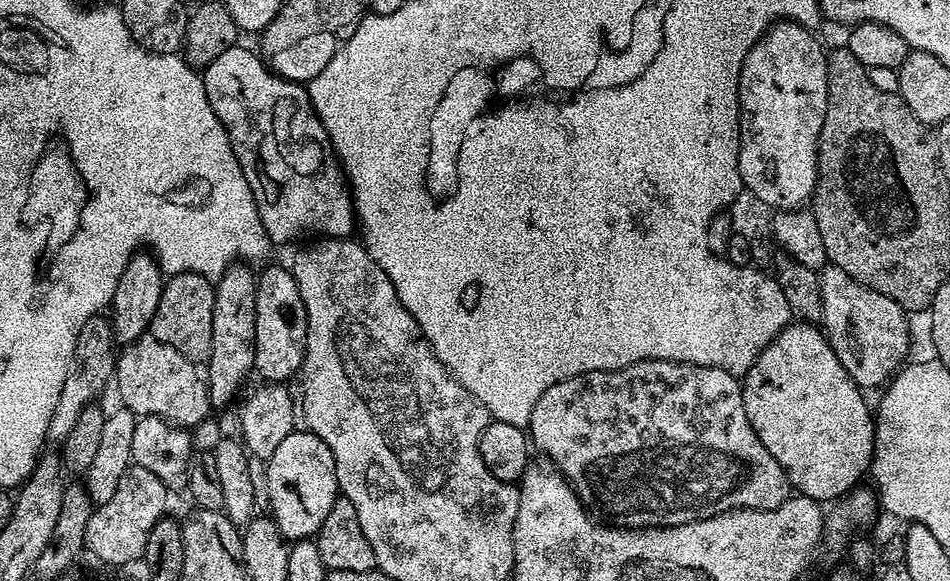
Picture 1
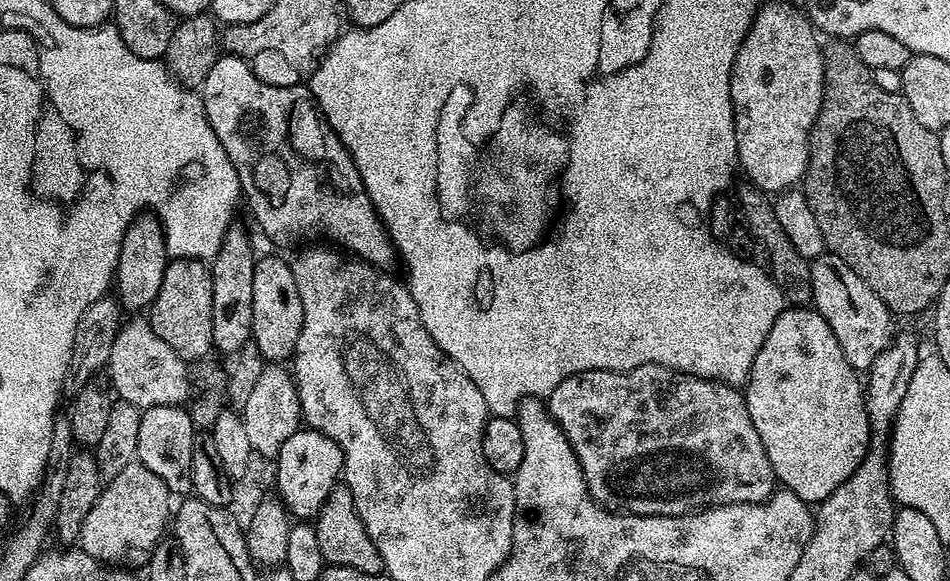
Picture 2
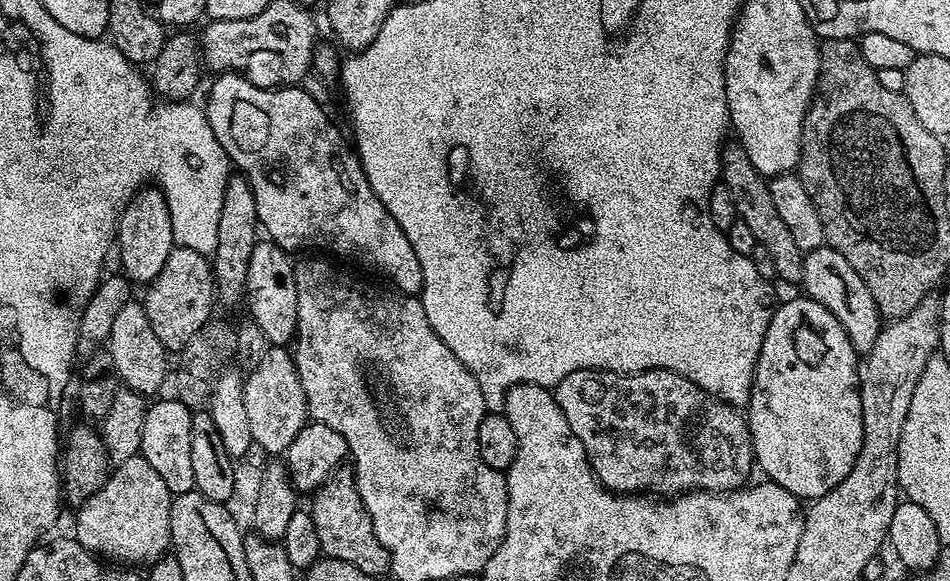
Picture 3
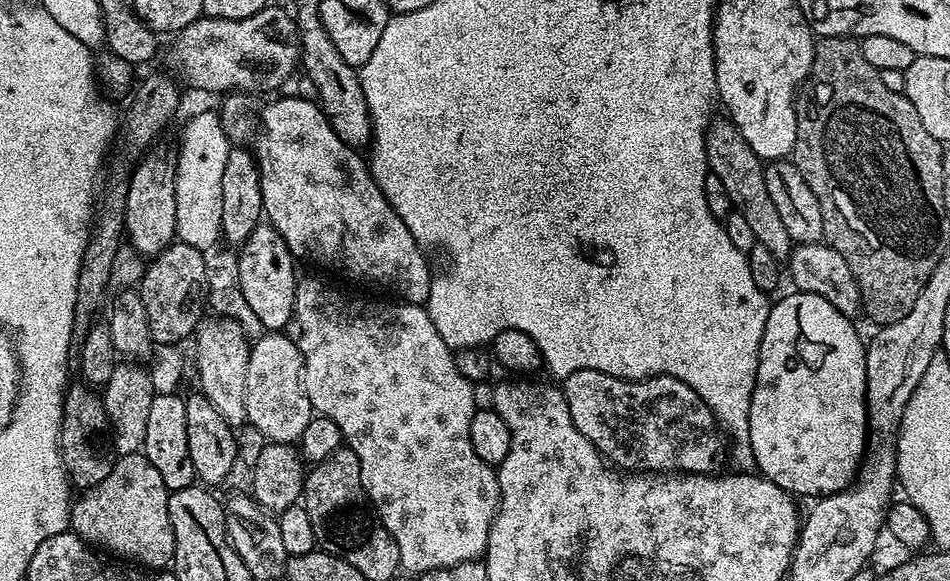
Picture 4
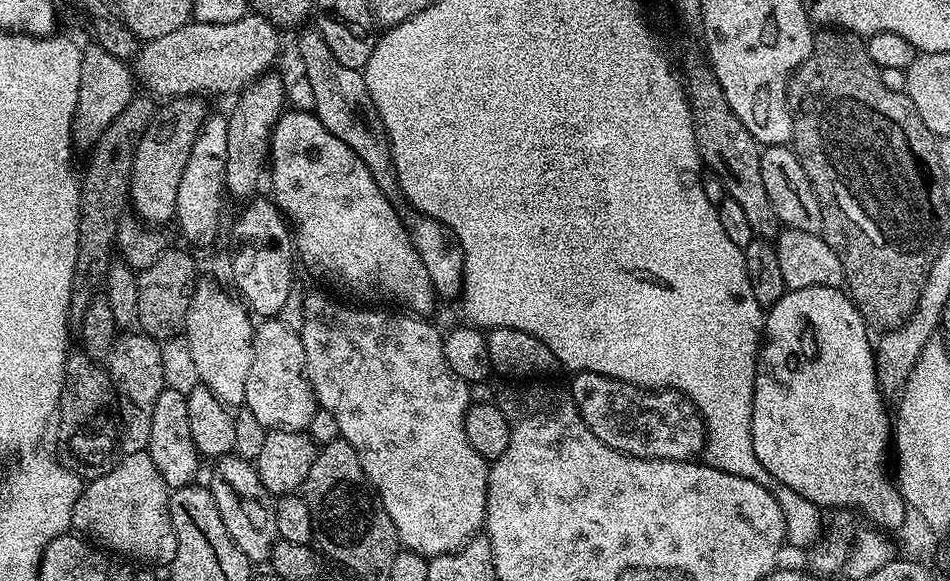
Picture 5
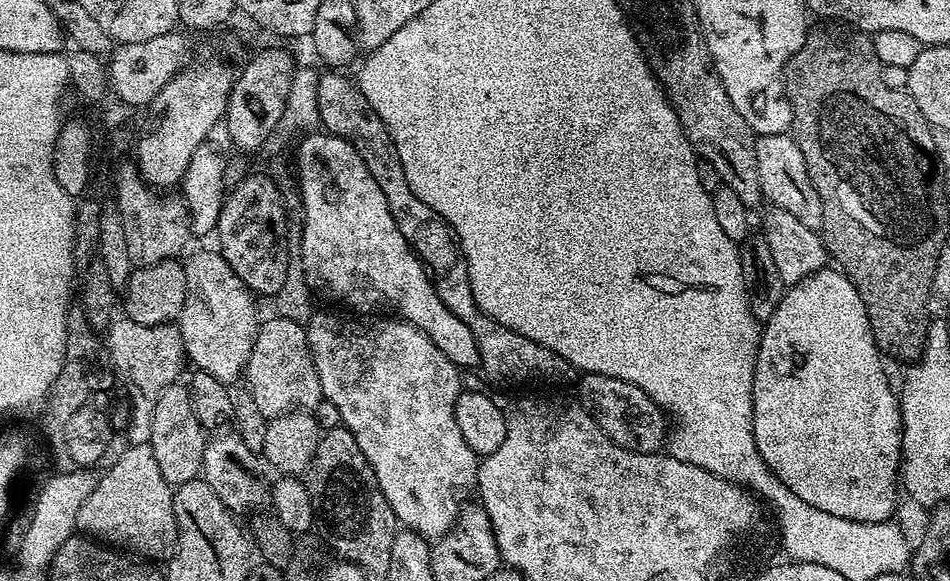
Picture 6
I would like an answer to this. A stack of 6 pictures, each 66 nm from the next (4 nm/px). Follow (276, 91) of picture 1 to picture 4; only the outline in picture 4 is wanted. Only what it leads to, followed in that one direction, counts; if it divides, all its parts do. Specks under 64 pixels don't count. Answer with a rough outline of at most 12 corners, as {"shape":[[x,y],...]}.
{"shape":[[315,99],[218,108],[267,223],[427,305],[433,269]]}

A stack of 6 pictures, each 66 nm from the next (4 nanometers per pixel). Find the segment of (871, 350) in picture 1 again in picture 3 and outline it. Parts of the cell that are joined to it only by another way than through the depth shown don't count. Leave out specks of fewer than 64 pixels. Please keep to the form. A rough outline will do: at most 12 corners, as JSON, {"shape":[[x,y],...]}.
{"shape":[[838,250],[805,255],[807,299],[842,322],[857,353],[882,327],[866,282]]}

